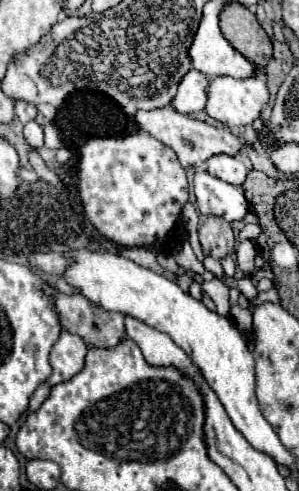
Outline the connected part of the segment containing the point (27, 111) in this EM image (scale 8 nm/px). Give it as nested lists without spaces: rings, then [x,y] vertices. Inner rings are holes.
[[[16,101],[16,117],[22,123],[28,123],[36,117],[36,107],[30,105],[30,103],[24,103],[24,101]]]

